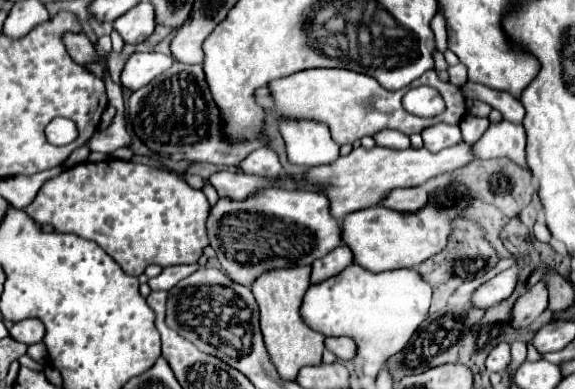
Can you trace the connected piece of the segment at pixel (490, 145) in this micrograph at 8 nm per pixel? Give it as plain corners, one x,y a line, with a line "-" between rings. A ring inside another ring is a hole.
501,119
499,123
489,123
487,131
475,145
479,159
507,157
521,167
525,165
525,129
511,121

